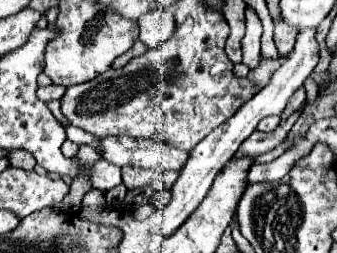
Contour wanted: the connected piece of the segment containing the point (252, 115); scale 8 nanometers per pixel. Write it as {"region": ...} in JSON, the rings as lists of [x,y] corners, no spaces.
{"region":[[[304,28],[298,38],[296,38],[296,44],[294,44],[294,50],[290,52],[290,56],[286,58],[286,62],[272,74],[268,86],[258,92],[252,100],[248,100],[240,110],[238,114],[234,114],[234,118],[226,120],[222,126],[218,126],[216,130],[212,130],[212,134],[208,134],[192,152],[190,152],[190,158],[186,162],[186,166],[180,170],[180,178],[176,180],[176,184],[172,186],[172,202],[170,206],[162,212],[162,236],[170,236],[174,234],[182,222],[198,208],[198,204],[202,202],[202,198],[208,194],[214,178],[220,174],[220,170],[224,168],[224,164],[228,160],[234,158],[234,154],[238,152],[240,144],[256,130],[258,122],[266,116],[280,116],[288,98],[304,84],[304,80],[312,74],[312,70],[316,68],[320,56],[320,46],[316,42],[316,28]]]}

